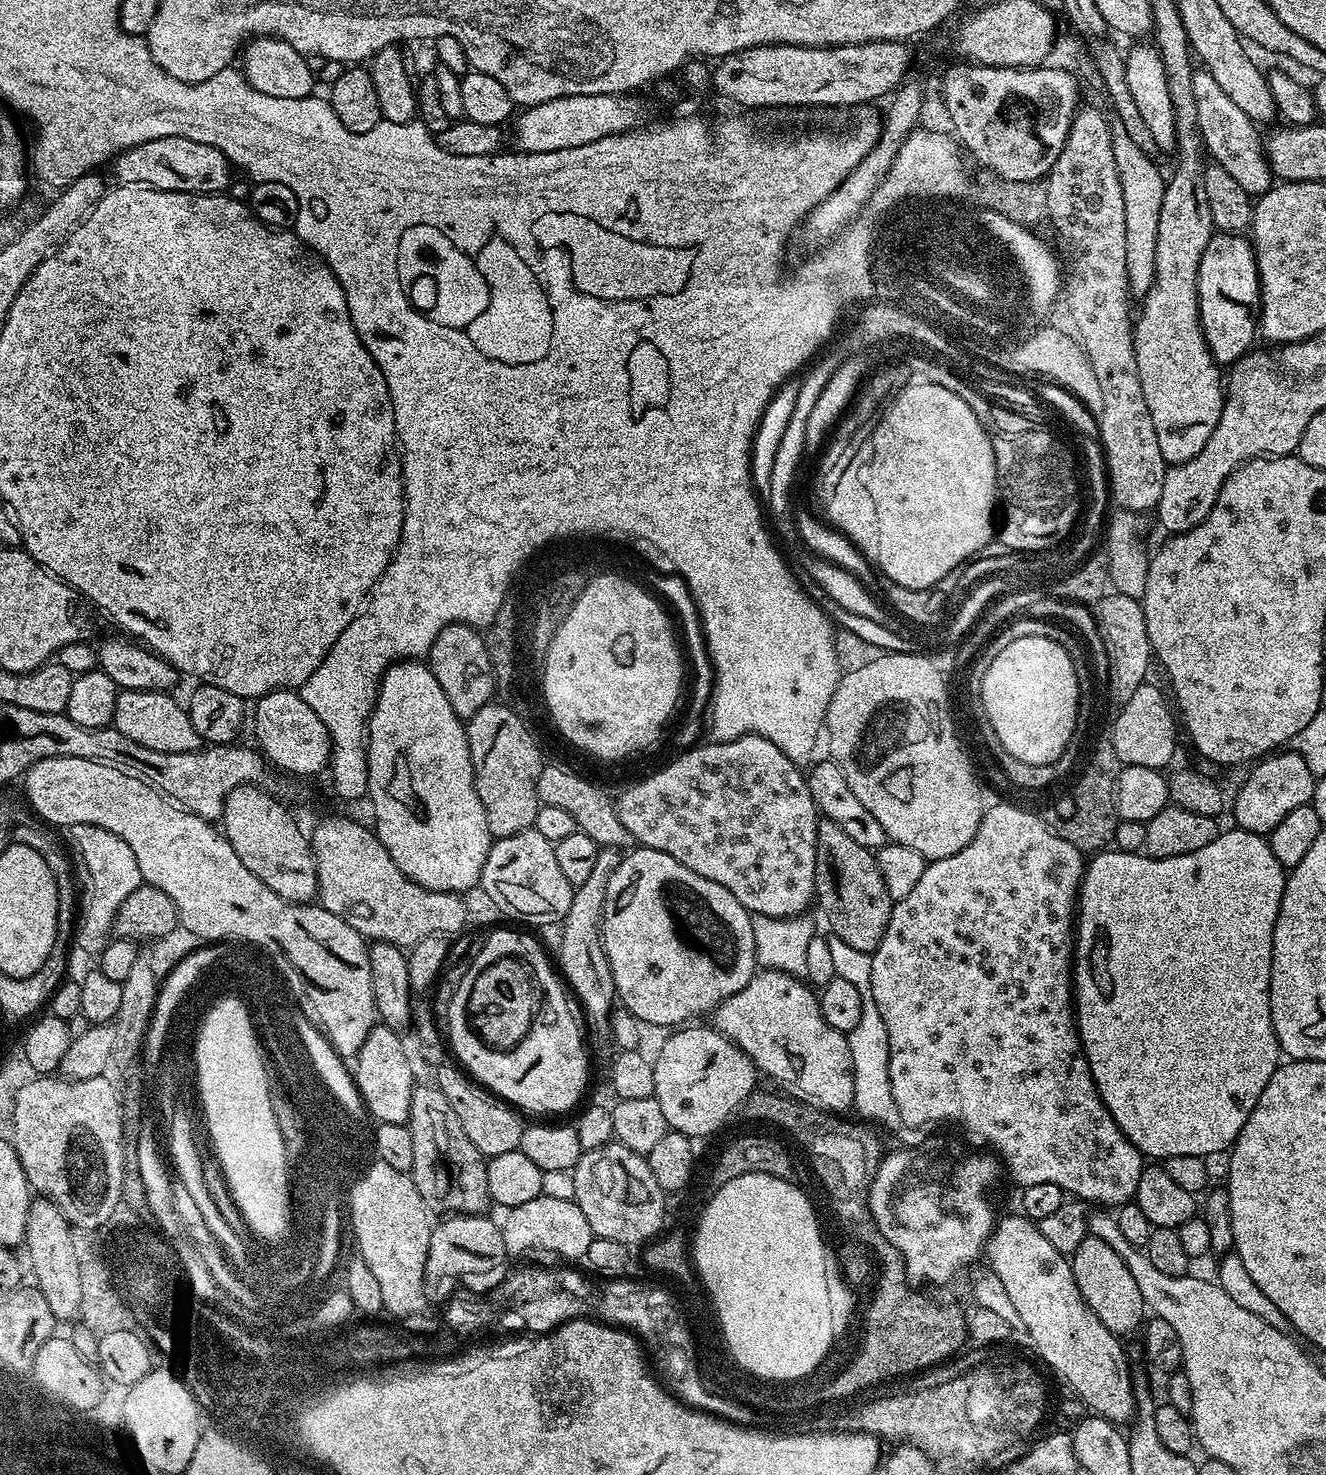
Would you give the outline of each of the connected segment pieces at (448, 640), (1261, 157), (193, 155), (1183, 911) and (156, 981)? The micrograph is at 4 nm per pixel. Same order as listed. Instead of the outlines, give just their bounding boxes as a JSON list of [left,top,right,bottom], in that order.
[[426,624,497,716],[1193,68,1274,196],[110,138,233,196],[1074,827,1286,1162],[112,926,198,1065]]

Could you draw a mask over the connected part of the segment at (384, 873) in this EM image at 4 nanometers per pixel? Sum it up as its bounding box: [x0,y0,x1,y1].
[310,816,465,950]

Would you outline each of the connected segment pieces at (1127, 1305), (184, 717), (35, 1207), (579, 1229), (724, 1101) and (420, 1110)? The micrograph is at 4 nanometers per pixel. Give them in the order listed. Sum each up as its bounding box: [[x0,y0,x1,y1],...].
[[1070,1235,1146,1334],[111,690,202,754],[23,1198,81,1322],[500,1194,593,1261],[652,1026,758,1138],[407,1083,490,1214]]

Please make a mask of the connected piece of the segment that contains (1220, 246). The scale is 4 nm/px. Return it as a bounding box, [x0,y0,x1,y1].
[1196,231,1260,366]

